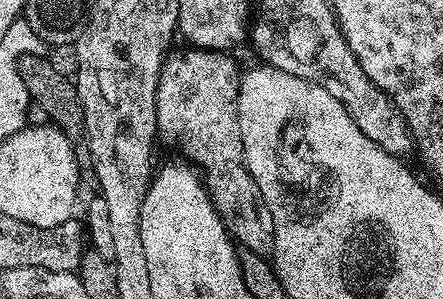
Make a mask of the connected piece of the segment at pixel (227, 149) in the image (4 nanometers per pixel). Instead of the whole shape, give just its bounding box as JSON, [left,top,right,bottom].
[157,47,274,256]

